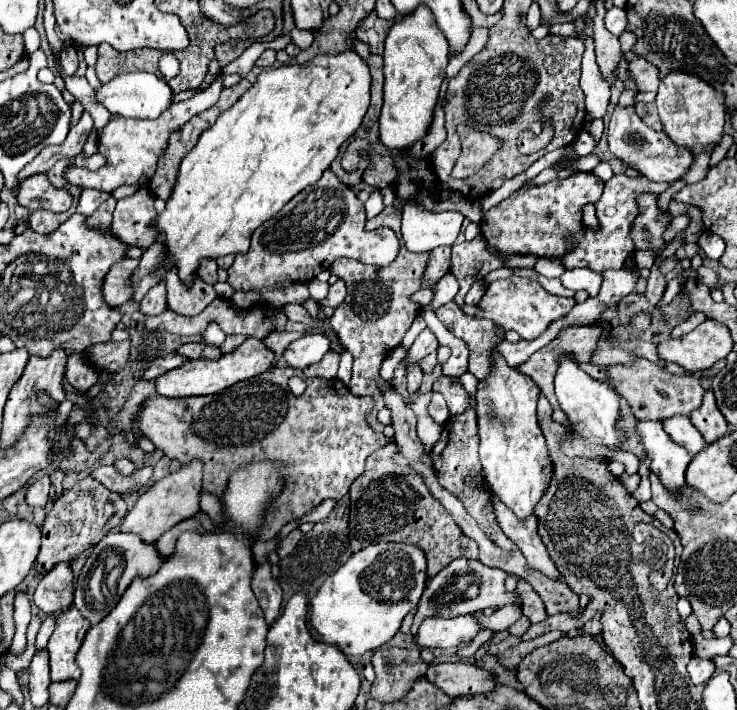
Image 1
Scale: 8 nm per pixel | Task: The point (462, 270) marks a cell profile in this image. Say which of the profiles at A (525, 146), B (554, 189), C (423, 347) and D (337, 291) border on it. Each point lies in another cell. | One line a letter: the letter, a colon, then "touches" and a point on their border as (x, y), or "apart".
A: apart
B: touches (484, 239)
C: apart
D: apart

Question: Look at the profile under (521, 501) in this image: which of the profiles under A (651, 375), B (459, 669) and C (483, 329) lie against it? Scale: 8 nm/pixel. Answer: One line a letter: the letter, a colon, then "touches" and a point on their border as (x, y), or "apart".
A: apart
B: apart
C: touches (488, 365)

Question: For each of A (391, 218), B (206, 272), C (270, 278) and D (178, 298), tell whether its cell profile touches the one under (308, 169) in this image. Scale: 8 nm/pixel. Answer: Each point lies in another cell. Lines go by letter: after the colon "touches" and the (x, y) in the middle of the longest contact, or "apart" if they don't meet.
A: apart
B: touches (201, 260)
C: touches (280, 209)
D: touches (180, 277)

